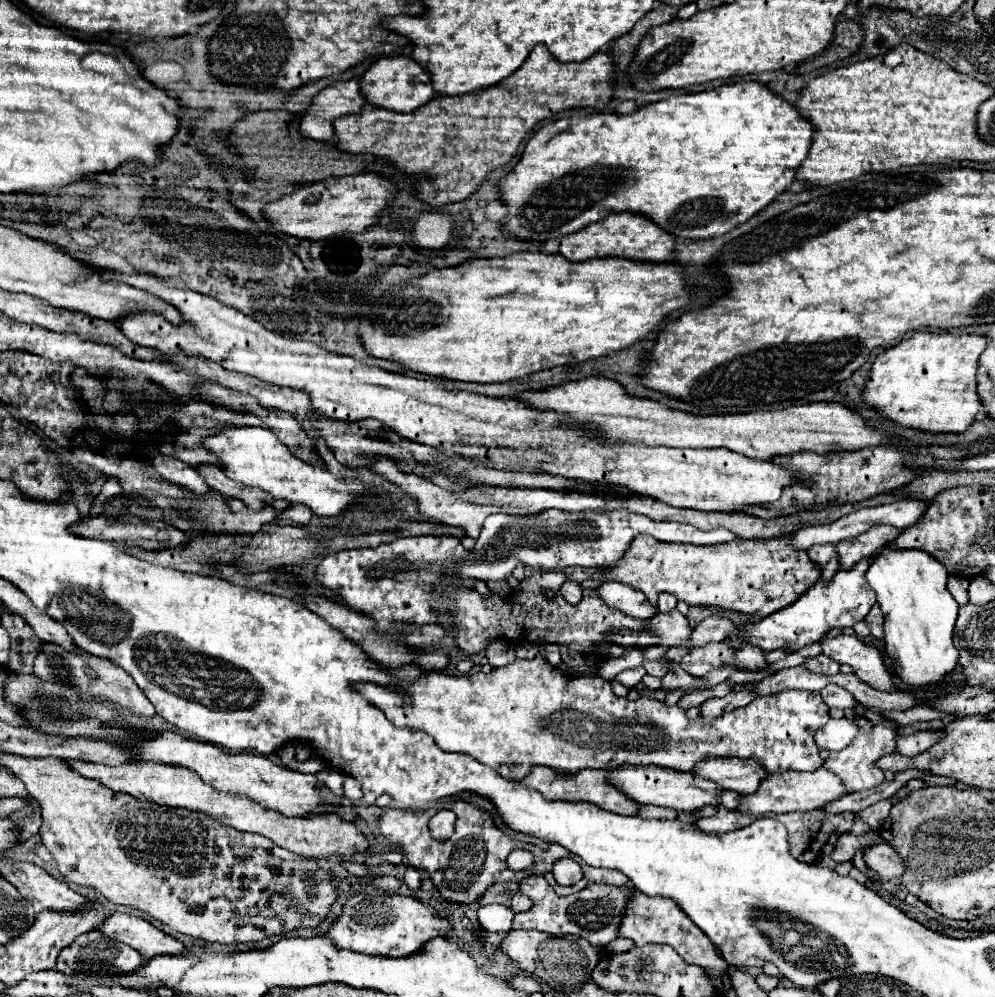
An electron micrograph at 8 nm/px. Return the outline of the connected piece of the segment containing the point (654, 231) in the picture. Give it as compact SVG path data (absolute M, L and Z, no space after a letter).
M620 212L610 214L604 220L582 228L580 232L564 236L560 240L558 252L570 262L584 262L604 256L618 256L638 262L670 262L674 260L674 238L668 232L662 232L662 228L654 228L654 224L650 224L650 220L646 220L644 216Z

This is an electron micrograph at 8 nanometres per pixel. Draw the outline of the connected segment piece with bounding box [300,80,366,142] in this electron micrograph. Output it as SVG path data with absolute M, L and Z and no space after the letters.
M358 80L334 82L314 96L310 108L302 114L300 134L304 138L328 142L334 138L332 122L346 114L358 114L366 104Z

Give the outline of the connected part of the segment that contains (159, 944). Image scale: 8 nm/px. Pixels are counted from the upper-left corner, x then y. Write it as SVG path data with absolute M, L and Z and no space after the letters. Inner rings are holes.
M116 912L108 916L100 932L112 940L132 946L142 954L146 962L156 956L178 956L186 952L186 946L180 940L172 938L170 934L158 930L150 922L132 914Z

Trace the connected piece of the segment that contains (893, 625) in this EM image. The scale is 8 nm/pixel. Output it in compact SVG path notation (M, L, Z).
M882 548L882 554L874 560L870 570L866 572L866 578L874 588L878 596L878 604L882 606L884 612L884 620L886 620L884 646L886 646L886 654L894 662L896 674L902 678L902 682L914 688L942 686L958 666L958 650L952 644L958 604L952 598L952 594L946 590L946 580L948 580L946 568L942 568L942 564L938 564L938 560L934 560L932 556L926 556L926 552L918 552L918 550L898 552L898 550Z

